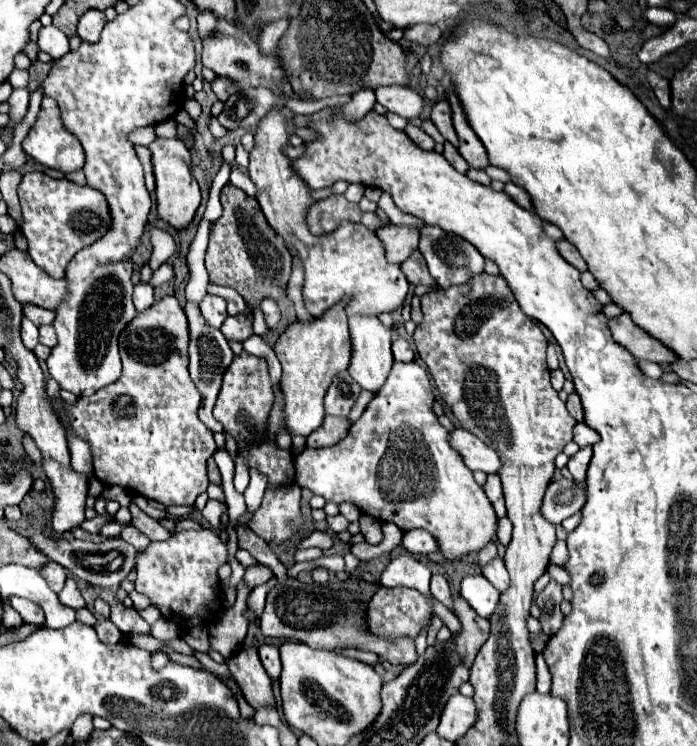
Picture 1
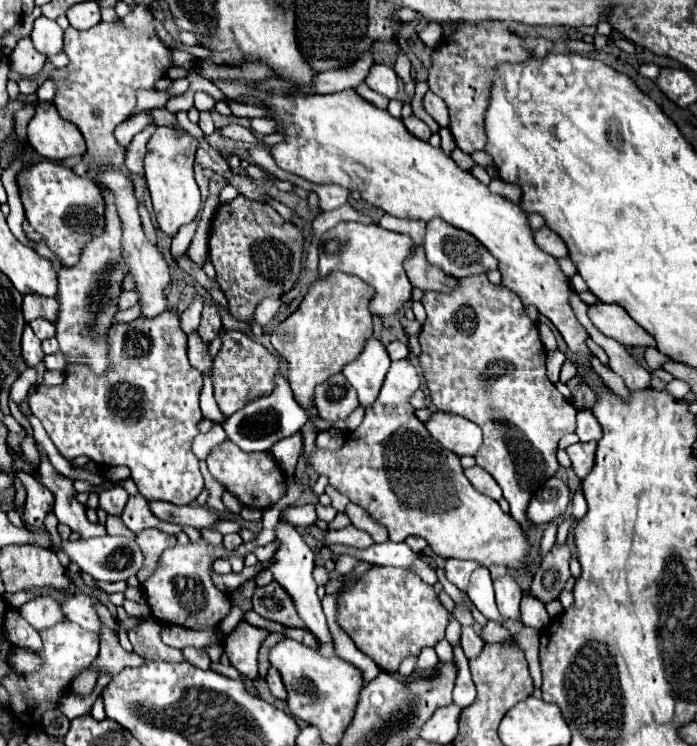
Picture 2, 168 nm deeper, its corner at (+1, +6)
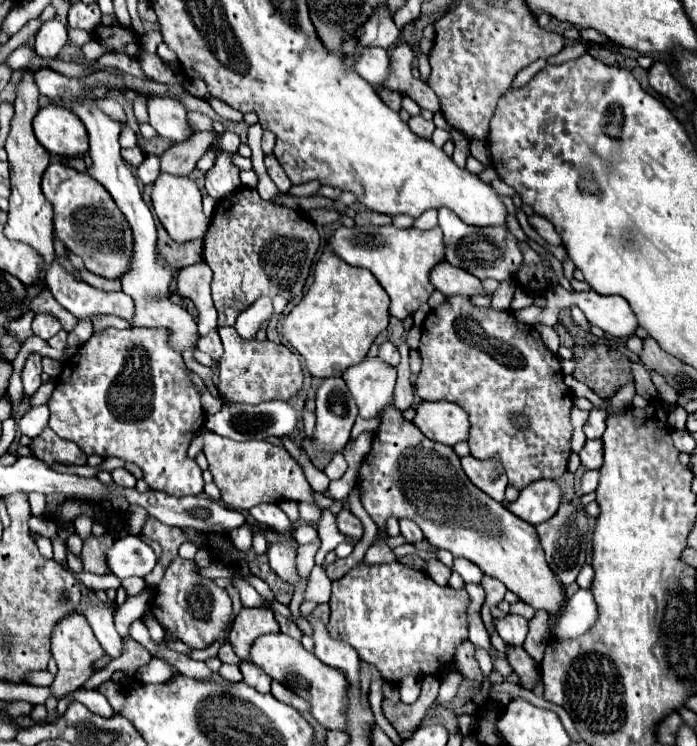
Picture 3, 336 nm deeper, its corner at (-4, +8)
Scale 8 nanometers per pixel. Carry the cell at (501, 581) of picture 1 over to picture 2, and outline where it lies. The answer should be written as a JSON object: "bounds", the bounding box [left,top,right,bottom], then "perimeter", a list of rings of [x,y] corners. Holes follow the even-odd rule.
{"bounds":[494,576,520,620],"perimeter":[[[504,576],[498,578],[494,582],[494,590],[496,590],[496,604],[500,614],[506,620],[520,620],[520,586],[516,584],[516,580],[512,576]]]}

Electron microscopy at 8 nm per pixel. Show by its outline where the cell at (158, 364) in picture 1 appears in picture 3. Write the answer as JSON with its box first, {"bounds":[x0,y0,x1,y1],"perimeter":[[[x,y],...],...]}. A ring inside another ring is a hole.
{"bounds":[47,328,205,496],"perimeter":[[[107,328],[107,330],[101,330],[97,334],[93,334],[79,350],[77,350],[77,356],[73,356],[71,360],[65,362],[63,366],[63,374],[57,378],[57,384],[55,384],[55,390],[47,402],[49,406],[49,412],[51,412],[51,418],[49,418],[49,428],[65,438],[65,440],[71,440],[75,442],[85,454],[97,454],[101,458],[109,458],[109,456],[115,456],[115,458],[121,458],[125,462],[133,462],[137,464],[141,470],[143,470],[143,480],[149,484],[151,490],[159,490],[159,492],[165,492],[165,494],[171,494],[171,496],[197,496],[203,492],[203,478],[201,478],[201,468],[197,466],[197,462],[193,458],[187,456],[187,448],[189,448],[189,442],[191,442],[191,436],[203,428],[205,424],[205,412],[203,412],[203,406],[201,406],[201,392],[197,390],[197,386],[191,382],[189,378],[189,372],[183,364],[183,358],[179,352],[175,352],[171,348],[171,334],[169,330],[165,328],[125,328],[125,330],[117,330],[117,328]]]}

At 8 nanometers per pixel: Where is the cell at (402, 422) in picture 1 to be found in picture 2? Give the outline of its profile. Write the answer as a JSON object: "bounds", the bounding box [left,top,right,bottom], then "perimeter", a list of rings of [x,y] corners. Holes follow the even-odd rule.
{"bounds":[308,358,530,570],"perimeter":[[[408,358],[392,362],[378,400],[366,410],[362,424],[348,436],[346,444],[336,452],[314,448],[308,466],[318,474],[326,474],[330,484],[340,494],[348,496],[350,502],[364,508],[378,524],[386,526],[388,538],[392,542],[404,542],[406,536],[420,536],[428,542],[434,554],[442,558],[474,560],[486,568],[506,566],[520,570],[526,564],[530,552],[530,544],[522,526],[510,514],[502,512],[496,500],[474,490],[462,472],[460,456],[442,448],[434,438],[430,438],[424,424],[414,416],[414,408],[408,404],[408,398],[418,388],[420,376],[412,362]]]}

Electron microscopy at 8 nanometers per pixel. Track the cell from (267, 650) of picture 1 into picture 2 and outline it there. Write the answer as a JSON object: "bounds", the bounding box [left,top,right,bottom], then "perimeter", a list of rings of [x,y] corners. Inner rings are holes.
{"bounds":[266,668,286,700],"perimeter":[[[274,668],[268,670],[266,682],[268,682],[268,688],[270,688],[270,692],[272,692],[274,698],[286,700],[286,688],[284,688],[284,684],[282,684],[282,680],[280,680],[280,674],[278,674]]]}

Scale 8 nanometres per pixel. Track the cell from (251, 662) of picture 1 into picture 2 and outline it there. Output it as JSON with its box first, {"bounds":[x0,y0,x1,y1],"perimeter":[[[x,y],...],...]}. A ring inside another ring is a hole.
{"bounds":[224,622,268,680],"perimeter":[[[238,622],[238,626],[226,636],[224,652],[230,658],[230,664],[250,680],[258,676],[258,650],[266,636],[268,630],[256,628],[248,622]]]}

